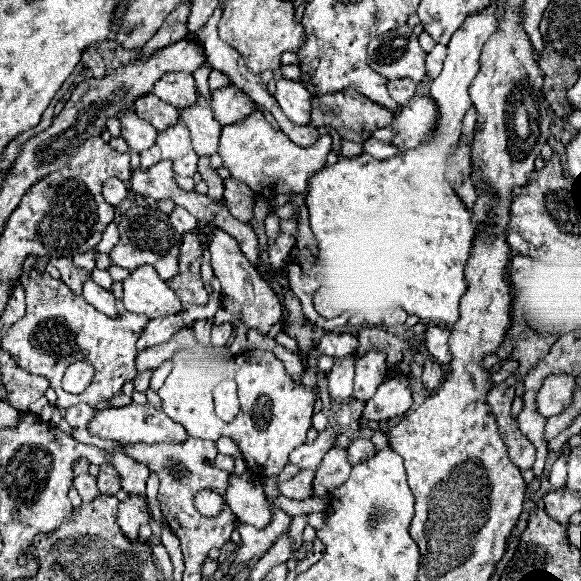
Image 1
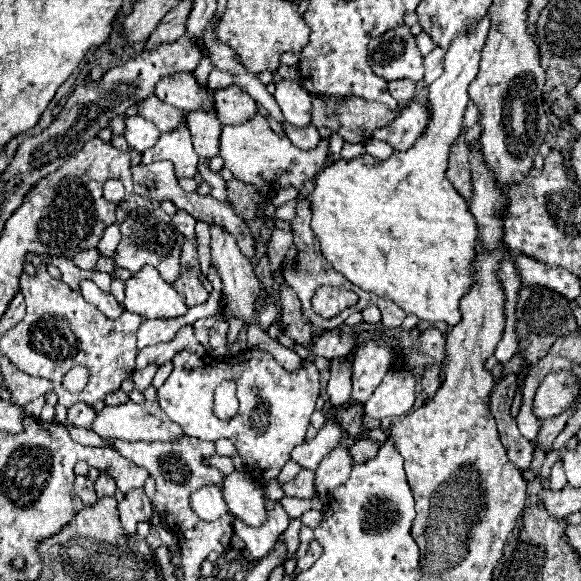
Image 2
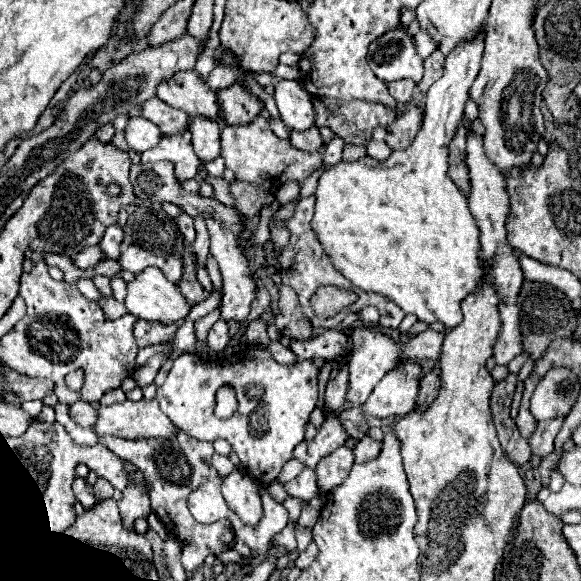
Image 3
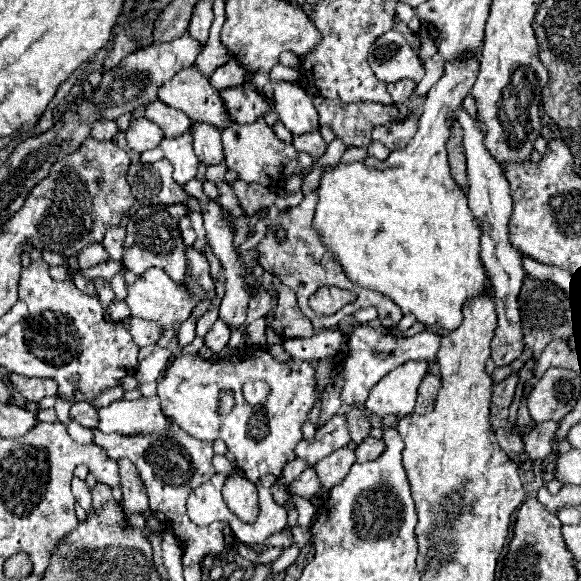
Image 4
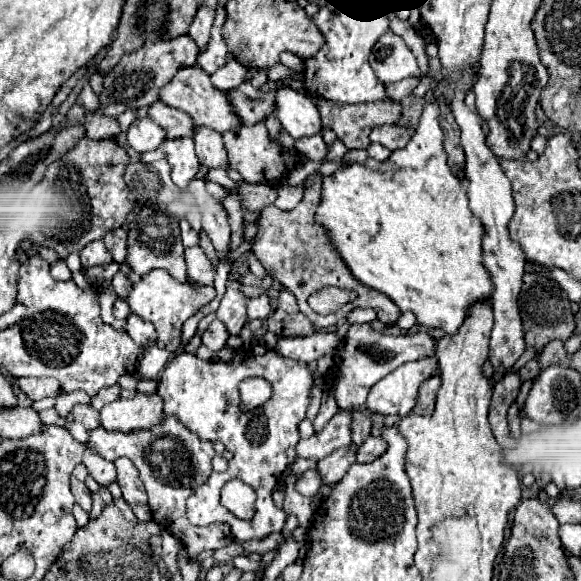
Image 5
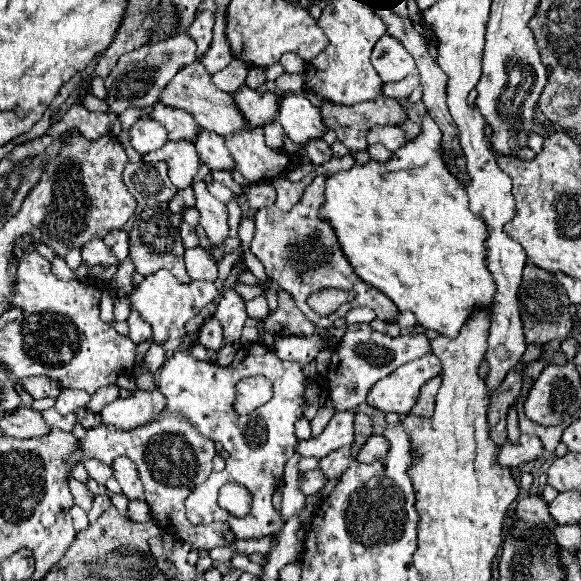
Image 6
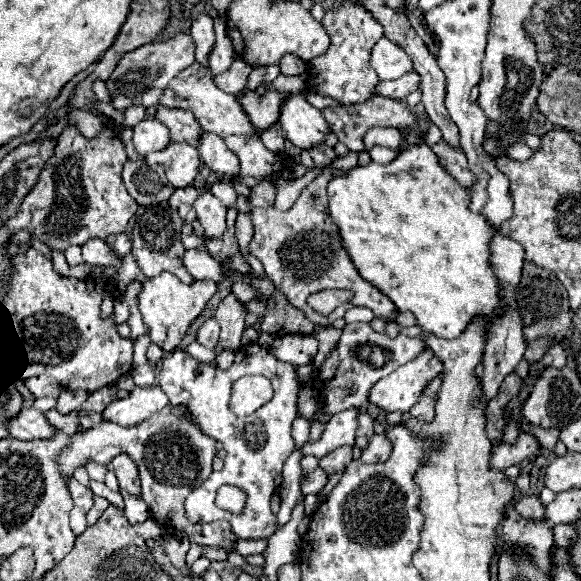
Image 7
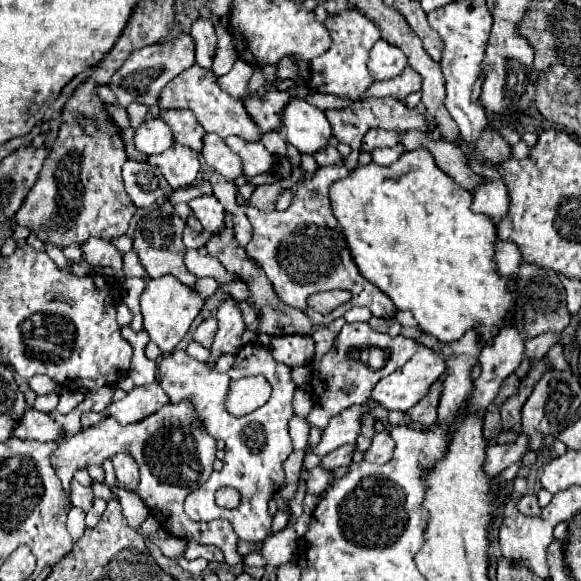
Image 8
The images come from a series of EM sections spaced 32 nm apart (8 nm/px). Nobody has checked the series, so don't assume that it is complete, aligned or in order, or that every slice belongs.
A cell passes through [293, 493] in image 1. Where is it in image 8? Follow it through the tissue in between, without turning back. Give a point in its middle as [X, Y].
[318, 479]

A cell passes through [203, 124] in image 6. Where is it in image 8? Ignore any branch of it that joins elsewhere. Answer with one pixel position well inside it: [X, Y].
[197, 89]

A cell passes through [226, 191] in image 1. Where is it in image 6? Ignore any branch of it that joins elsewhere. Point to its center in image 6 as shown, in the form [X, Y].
[261, 195]

